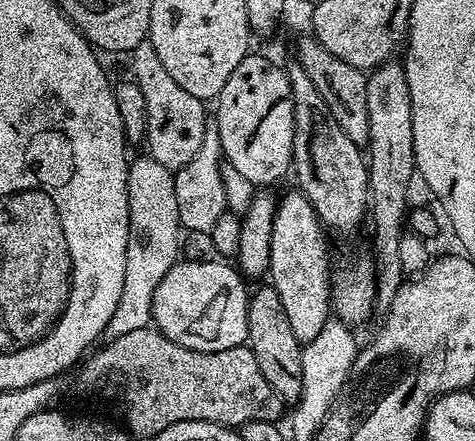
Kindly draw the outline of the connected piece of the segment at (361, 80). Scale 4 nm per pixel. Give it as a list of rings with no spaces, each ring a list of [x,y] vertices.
[[[306,34],[297,44],[296,61],[302,66],[318,93],[325,99],[325,104],[333,114],[333,120],[341,127],[353,143],[359,147],[366,147],[369,138],[369,116],[366,105],[366,91],[368,89],[366,73],[347,62],[341,61],[329,53],[312,35]]]

